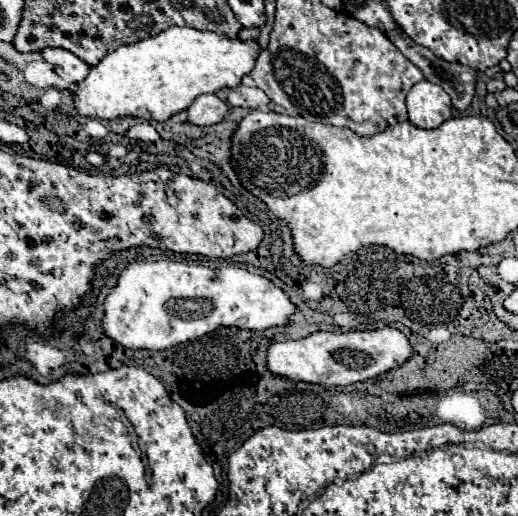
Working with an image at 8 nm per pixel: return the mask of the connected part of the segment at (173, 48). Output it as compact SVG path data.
M172 26L158 36L124 44L90 68L88 76L76 84L74 108L80 116L112 120L122 116L166 122L176 112L186 110L198 96L240 84L256 62L258 44L254 40L230 40L214 32Z

